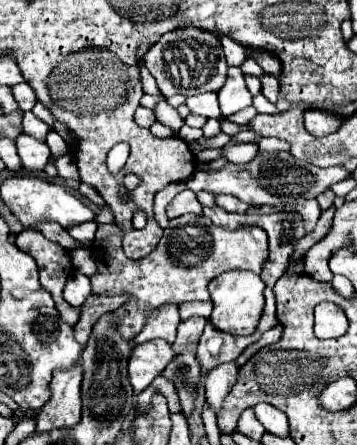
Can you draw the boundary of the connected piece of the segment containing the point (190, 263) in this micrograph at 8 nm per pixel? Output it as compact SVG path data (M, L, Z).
M186 214L186 216L178 216L174 218L168 228L164 230L164 236L160 238L158 246L144 258L144 260L130 260L124 256L122 252L122 240L124 233L116 224L98 224L96 230L96 238L92 242L92 252L94 258L98 262L98 274L92 276L92 294L96 296L120 296L120 294L128 294L128 302L124 306L120 306L116 310L116 322L118 322L118 330L126 340L132 340L140 328L146 324L146 318L160 306L164 304L184 304L184 302L192 302L192 300L210 300L210 292L208 292L208 282L212 278L216 278L218 274L226 272L226 270L234 270L234 268L242 268L242 270L252 270L252 272L260 272L262 264L268 256L268 238L266 232L262 228L240 228L240 230L224 230L218 228L210 222L210 218L206 216L194 216L194 214Z

